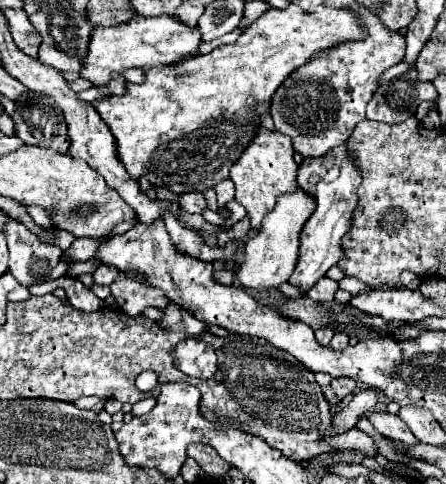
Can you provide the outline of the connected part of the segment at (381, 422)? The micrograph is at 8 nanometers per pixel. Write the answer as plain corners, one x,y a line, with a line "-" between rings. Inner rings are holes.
367,412
367,418
383,436
403,442
407,446
417,444
417,438
411,434
411,430
405,426
405,422
399,416
389,414
389,412

